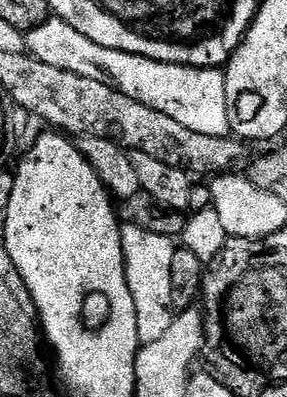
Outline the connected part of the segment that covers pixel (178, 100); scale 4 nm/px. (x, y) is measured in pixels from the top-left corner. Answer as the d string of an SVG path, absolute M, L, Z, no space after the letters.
M56 18L27 34L27 52L33 59L47 62L47 66L59 66L59 70L71 70L71 74L83 74L83 78L104 80L123 94L167 114L167 118L175 118L187 130L194 129L195 134L230 135L227 86L221 68L168 64L104 48L91 42L91 38L83 38L75 26L67 26L67 22Z

